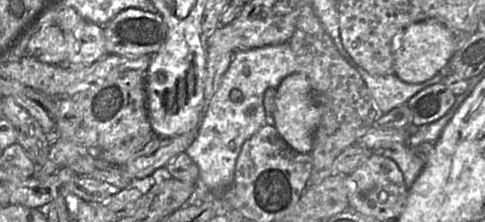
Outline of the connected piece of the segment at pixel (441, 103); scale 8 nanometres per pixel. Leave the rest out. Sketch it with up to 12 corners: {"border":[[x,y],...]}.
{"border":[[442,82],[407,101],[410,126],[428,125],[452,108],[456,95]]}

